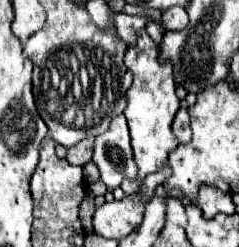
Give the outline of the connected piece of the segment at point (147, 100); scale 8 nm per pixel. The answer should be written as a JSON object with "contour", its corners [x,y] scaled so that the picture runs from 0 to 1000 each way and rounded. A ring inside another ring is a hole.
{"contour":[[[586,126],[569,190],[544,190],[519,231],[527,271],[561,296],[561,336],[527,377],[527,441],[519,466],[536,482],[552,611],[577,660],[577,733],[603,733],[619,700],[669,692],[703,660],[703,619],[745,595],[745,563],[720,530],[720,482],[753,433],[753,409],[728,377],[720,271],[703,255],[661,247],[661,182],[619,150],[611,126]]]}

